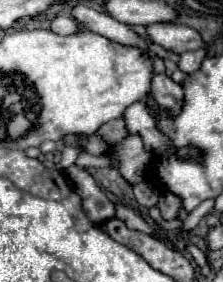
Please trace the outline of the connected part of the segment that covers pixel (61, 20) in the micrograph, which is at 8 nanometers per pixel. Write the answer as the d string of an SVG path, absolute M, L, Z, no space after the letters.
M56 16L56 18L52 20L52 28L50 28L50 30L54 30L56 34L66 36L66 34L74 34L74 32L78 32L80 28L76 26L76 22L74 22L72 18L68 18L68 16Z

